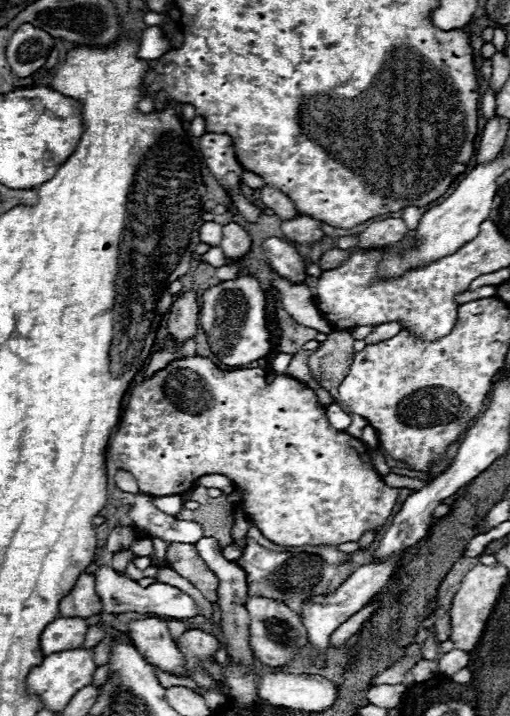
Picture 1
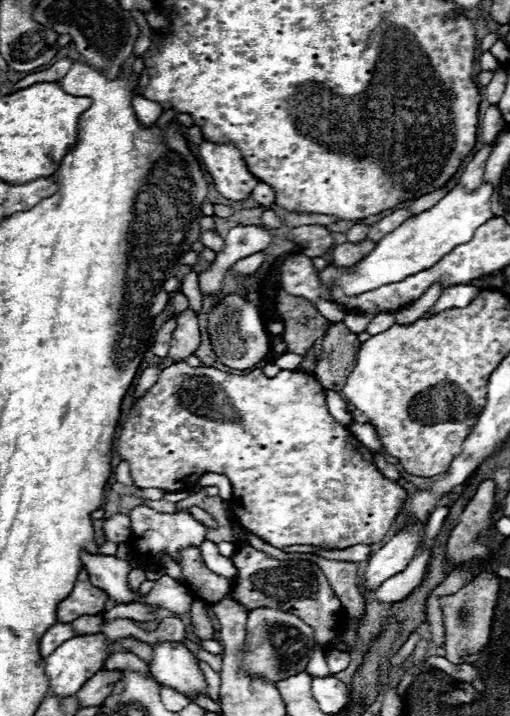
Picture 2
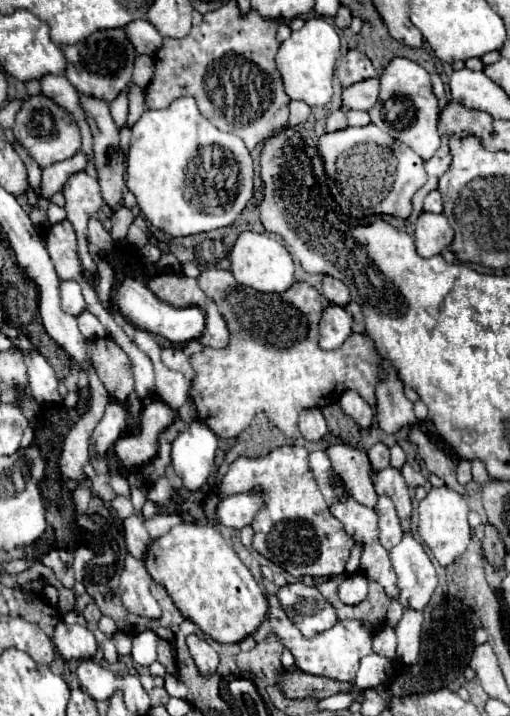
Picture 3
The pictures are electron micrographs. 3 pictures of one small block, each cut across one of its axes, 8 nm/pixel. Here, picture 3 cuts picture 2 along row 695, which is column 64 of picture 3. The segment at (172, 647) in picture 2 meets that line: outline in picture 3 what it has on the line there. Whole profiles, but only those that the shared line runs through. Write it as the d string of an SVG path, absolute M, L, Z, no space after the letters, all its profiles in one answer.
M78 172L78 174L72 174L68 178L62 192L66 198L64 208L68 212L68 220L72 222L76 233L80 260L88 270L92 270L92 273L97 275L97 265L90 258L86 244L88 244L88 220L92 214L96 214L102 208L102 194L100 194L98 180L88 176L86 172Z

